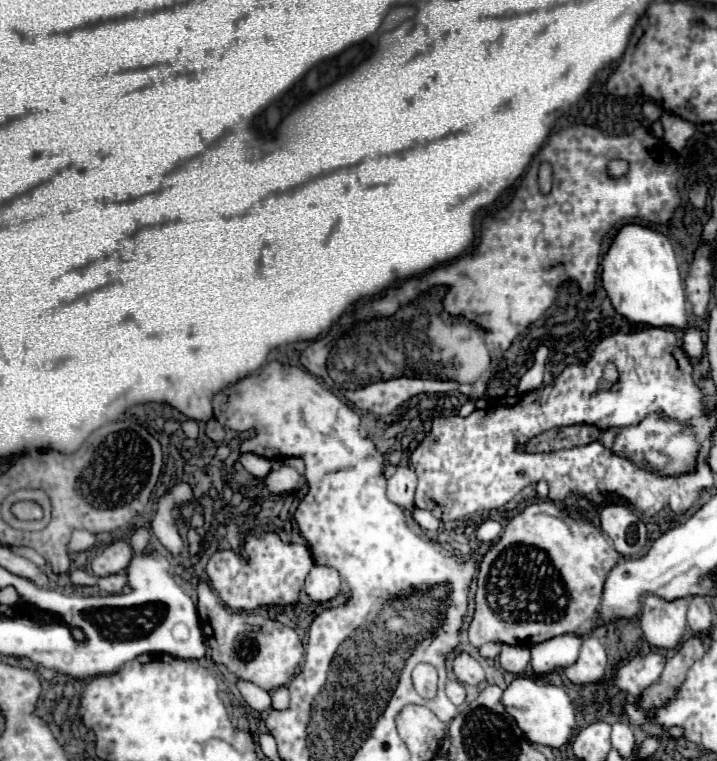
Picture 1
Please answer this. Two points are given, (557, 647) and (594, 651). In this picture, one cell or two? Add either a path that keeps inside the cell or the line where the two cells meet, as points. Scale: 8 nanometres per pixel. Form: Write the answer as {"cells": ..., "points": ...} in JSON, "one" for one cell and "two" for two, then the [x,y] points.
{"cells":"two","points":[[562,670],[564,668],[572,666],[572,664],[575,664],[579,660],[580,650],[583,646],[583,641],[585,640],[586,635]]}

